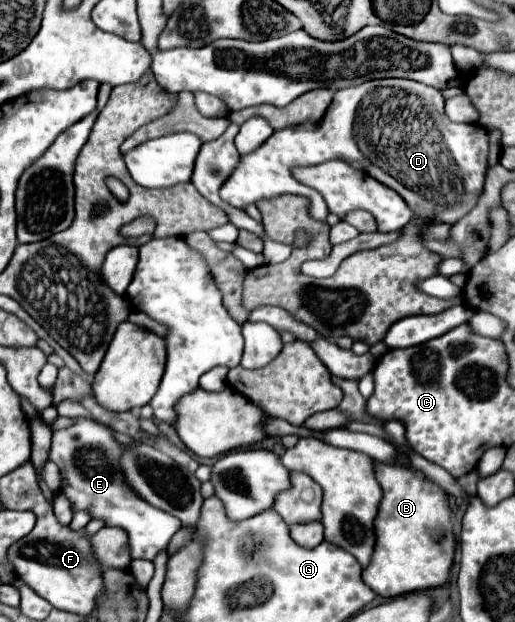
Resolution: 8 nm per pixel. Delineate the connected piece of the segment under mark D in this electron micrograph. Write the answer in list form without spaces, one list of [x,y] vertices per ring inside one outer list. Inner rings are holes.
[[[379,79],[357,87],[347,87],[335,93],[319,123],[303,123],[273,133],[257,151],[241,157],[233,175],[221,187],[221,199],[237,209],[245,209],[263,199],[273,199],[289,193],[289,169],[293,165],[319,165],[325,161],[345,161],[353,169],[361,169],[373,179],[397,191],[415,217],[435,223],[455,225],[477,205],[483,193],[485,173],[489,169],[489,135],[481,125],[453,123],[443,111],[443,95],[439,89],[409,81],[409,79]]]

